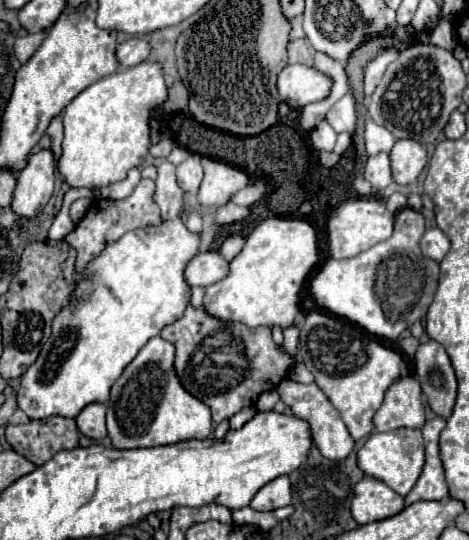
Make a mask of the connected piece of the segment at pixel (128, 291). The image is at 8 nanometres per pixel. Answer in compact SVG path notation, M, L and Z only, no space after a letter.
M170 219L170 221L164 221L156 227L144 227L144 229L134 229L134 231L128 231L126 235L122 235L116 243L110 243L102 249L102 253L98 257L94 257L86 269L82 271L82 279L76 281L76 287L74 287L74 299L60 309L60 313L54 317L52 321L52 335L48 337L48 341L42 345L42 351L38 355L38 359L30 365L30 369L22 375L22 385L20 385L20 391L18 391L18 407L30 417L30 419L44 419L44 417L50 417L50 415L60 415L60 417L76 417L86 405L90 403L108 403L108 397L110 397L110 389L112 385L116 383L116 379L122 375L122 371L126 369L126 365L136 357L136 353L148 343L148 339L160 335L160 331L178 321L184 313L184 309L188 307L190 303L190 287L184 279L184 269L186 265L198 255L198 249L200 249L200 235L198 233L192 233L188 231L188 227L184 225L182 219Z

